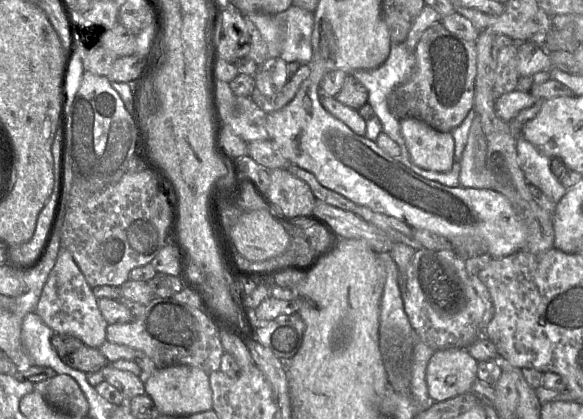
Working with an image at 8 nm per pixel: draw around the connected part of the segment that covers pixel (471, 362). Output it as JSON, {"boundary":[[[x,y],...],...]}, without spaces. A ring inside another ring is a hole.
{"boundary":[[[437,350],[426,371],[428,394],[434,402],[442,402],[469,392],[477,380],[478,361],[468,350]]]}

